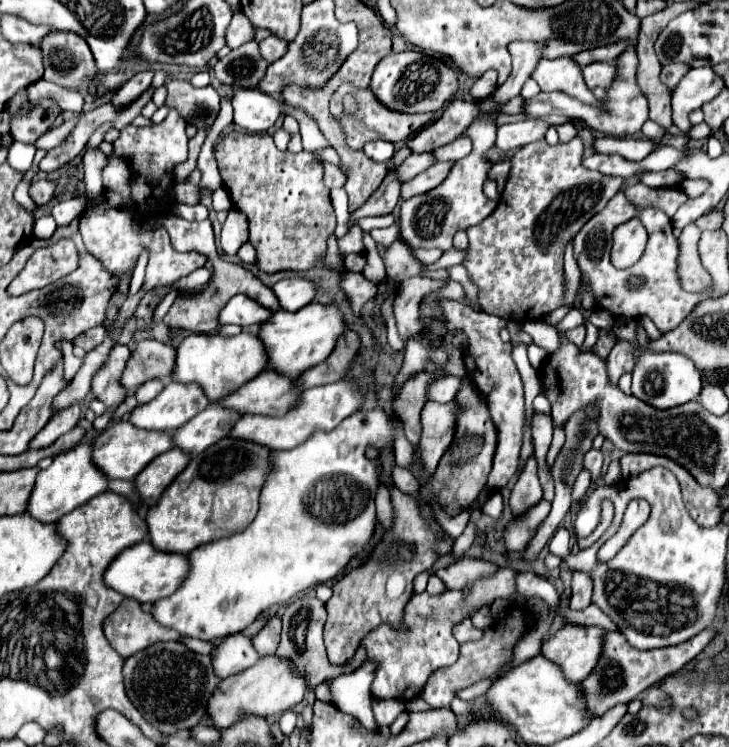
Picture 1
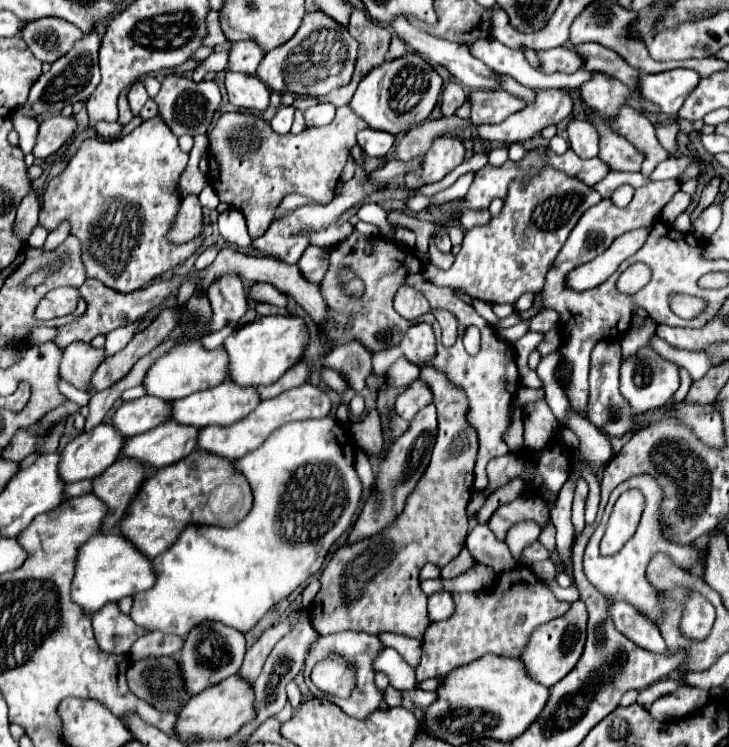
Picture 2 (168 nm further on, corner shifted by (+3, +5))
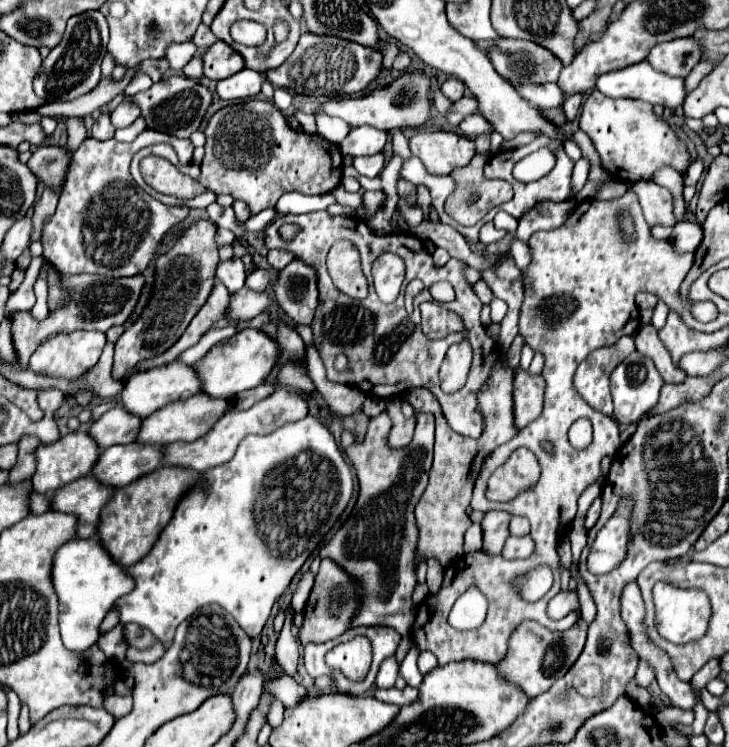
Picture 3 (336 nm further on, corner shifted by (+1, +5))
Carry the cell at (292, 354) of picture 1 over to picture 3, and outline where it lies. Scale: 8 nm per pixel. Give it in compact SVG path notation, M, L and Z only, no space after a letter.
M245 328L233 338L215 344L201 360L193 364L199 380L201 392L209 394L211 398L233 398L243 390L251 390L265 382L271 368L279 362L279 346L273 342L265 332Z

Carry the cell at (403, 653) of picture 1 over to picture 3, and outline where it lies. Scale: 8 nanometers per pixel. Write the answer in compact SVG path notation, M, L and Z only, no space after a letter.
M513 516L511 524L509 524L509 532L511 536L525 536L529 534L529 520L523 516Z

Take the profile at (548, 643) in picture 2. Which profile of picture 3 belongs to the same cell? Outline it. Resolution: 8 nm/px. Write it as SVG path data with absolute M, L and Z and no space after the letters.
M581 618L577 620L577 624L573 628L569 628L567 632L551 632L545 626L533 622L533 620L523 620L511 634L509 638L509 648L505 658L497 664L497 672L517 684L527 698L537 698L539 694L547 692L549 686L553 686L555 680L563 678L567 674L567 670L573 666L573 662L579 658L583 646L585 646L585 638L587 638L587 622Z

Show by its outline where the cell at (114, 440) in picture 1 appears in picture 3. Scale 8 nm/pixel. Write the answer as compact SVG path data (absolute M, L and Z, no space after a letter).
M83 430L69 432L67 436L59 438L53 444L37 446L37 450L35 450L35 472L31 476L33 490L45 494L45 492L51 492L51 490L59 490L67 482L73 482L73 480L77 480L81 476L87 476L91 472L93 464L97 462L99 454L101 454L99 446Z

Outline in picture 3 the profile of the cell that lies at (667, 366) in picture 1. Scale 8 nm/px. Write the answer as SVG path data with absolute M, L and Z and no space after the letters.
M633 352L629 354L611 374L611 396L613 396L613 404L615 404L615 420L619 424L635 424L639 422L649 408L653 408L659 400L659 390L663 386L663 378L659 376L655 364L651 358Z

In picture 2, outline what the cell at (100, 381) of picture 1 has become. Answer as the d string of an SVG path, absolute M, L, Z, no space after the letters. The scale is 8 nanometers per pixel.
M73 342L63 350L63 360L59 366L61 376L73 386L89 390L91 374L95 374L95 370L103 360L105 360L105 348L91 348L89 344Z

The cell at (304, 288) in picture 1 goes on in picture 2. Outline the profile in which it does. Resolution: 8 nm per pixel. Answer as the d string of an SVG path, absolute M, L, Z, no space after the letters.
M263 282L263 284L255 284L251 288L251 298L257 300L257 302L269 302L269 304L275 304L275 306L287 306L289 298L287 294L275 290L275 286Z

